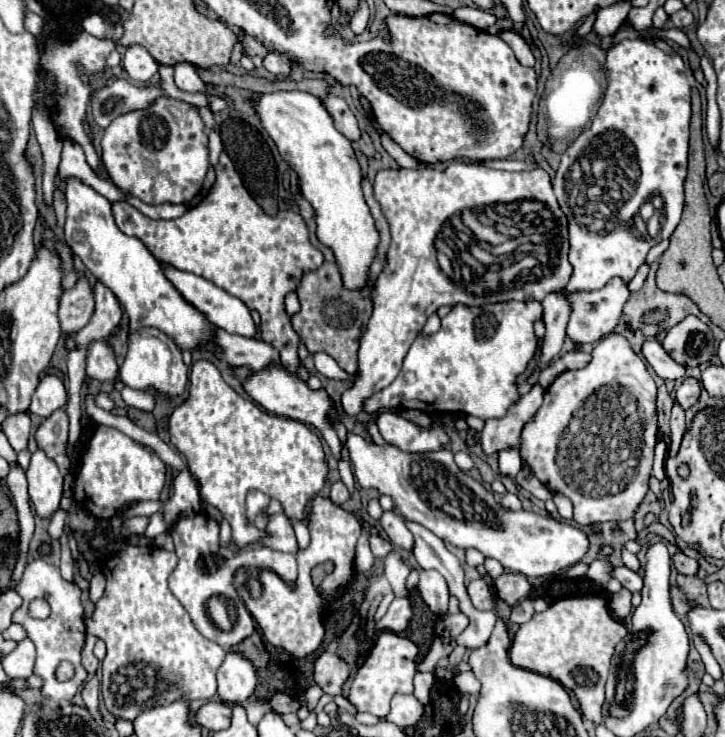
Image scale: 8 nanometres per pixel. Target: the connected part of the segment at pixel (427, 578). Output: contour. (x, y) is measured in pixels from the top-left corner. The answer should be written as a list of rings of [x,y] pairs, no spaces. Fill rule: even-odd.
[[[421,571],[419,581],[419,593],[423,601],[429,605],[429,609],[437,615],[447,613],[447,601],[449,601],[449,589],[441,573],[437,571]]]

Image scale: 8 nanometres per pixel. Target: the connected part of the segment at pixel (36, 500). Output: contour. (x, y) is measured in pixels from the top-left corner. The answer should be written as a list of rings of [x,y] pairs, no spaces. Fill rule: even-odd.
[[[37,449],[31,455],[31,465],[27,471],[29,497],[39,517],[51,517],[61,501],[63,493],[63,473],[57,463],[45,455],[43,449]]]

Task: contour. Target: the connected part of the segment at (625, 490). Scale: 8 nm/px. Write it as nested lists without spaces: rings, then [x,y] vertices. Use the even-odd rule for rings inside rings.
[[[619,333],[603,337],[591,355],[593,359],[585,369],[565,371],[551,383],[545,391],[541,409],[533,421],[525,425],[521,443],[521,457],[525,457],[533,473],[551,491],[565,493],[571,499],[573,521],[583,527],[605,521],[627,521],[635,515],[639,503],[649,491],[653,449],[657,443],[657,387],[643,359],[635,355],[629,341]],[[637,425],[641,431],[633,433],[633,427]]]

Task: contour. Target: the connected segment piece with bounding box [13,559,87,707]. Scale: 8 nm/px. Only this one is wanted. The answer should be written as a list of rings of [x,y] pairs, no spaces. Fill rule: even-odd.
[[[35,559],[31,563],[25,565],[23,577],[21,581],[15,585],[15,591],[21,595],[23,603],[21,607],[13,613],[13,623],[23,625],[23,629],[27,631],[27,637],[35,643],[37,649],[37,661],[35,661],[35,675],[39,675],[43,679],[43,705],[69,705],[71,699],[75,697],[77,691],[81,691],[83,683],[87,681],[87,671],[81,665],[81,649],[85,645],[85,621],[83,621],[83,605],[81,605],[81,589],[77,587],[75,581],[65,581],[59,573],[59,567],[43,561],[43,559]],[[37,597],[47,597],[49,605],[51,605],[51,615],[49,619],[31,619],[27,613],[27,607],[33,599]],[[59,661],[71,661],[75,665],[75,677],[71,681],[57,681],[55,679],[55,667],[59,665]]]

